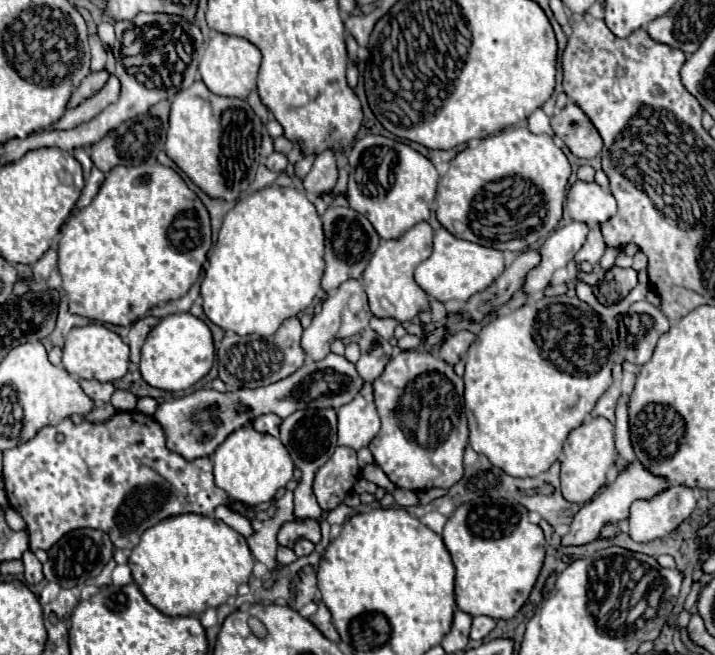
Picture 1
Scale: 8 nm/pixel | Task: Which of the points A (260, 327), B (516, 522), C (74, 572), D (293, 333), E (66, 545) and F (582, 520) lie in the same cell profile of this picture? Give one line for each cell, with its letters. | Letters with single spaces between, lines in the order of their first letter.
A
B
C E
D
F

